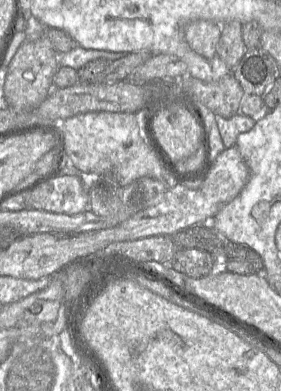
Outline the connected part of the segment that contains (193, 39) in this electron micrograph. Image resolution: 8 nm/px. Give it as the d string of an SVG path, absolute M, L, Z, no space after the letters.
M196 20L185 26L184 37L193 51L212 60L221 37L221 25L208 20Z

